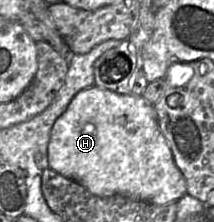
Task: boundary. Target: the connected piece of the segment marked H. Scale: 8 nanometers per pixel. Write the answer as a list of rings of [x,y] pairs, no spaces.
[[[92,86],[78,92],[55,121],[48,144],[49,168],[75,180],[99,197],[124,195],[152,204],[176,203],[187,194],[185,177],[174,161],[171,148],[158,123],[154,105],[144,97]]]

